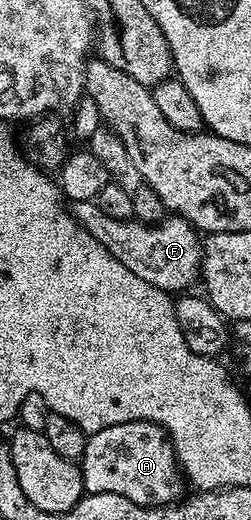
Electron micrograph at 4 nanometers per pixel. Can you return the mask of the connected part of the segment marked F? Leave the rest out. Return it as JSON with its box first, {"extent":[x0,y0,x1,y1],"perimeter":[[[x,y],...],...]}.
{"extent":[69,199,203,294],"perimeter":[[[94,199],[72,203],[69,211],[86,232],[93,234],[93,238],[97,238],[97,242],[101,242],[117,262],[121,262],[121,266],[129,266],[129,270],[133,270],[137,278],[145,278],[149,286],[157,286],[168,294],[179,294],[190,289],[187,287],[194,280],[200,279],[203,260],[201,236],[183,217],[171,214],[152,225],[134,218],[114,220],[101,211]]]}

